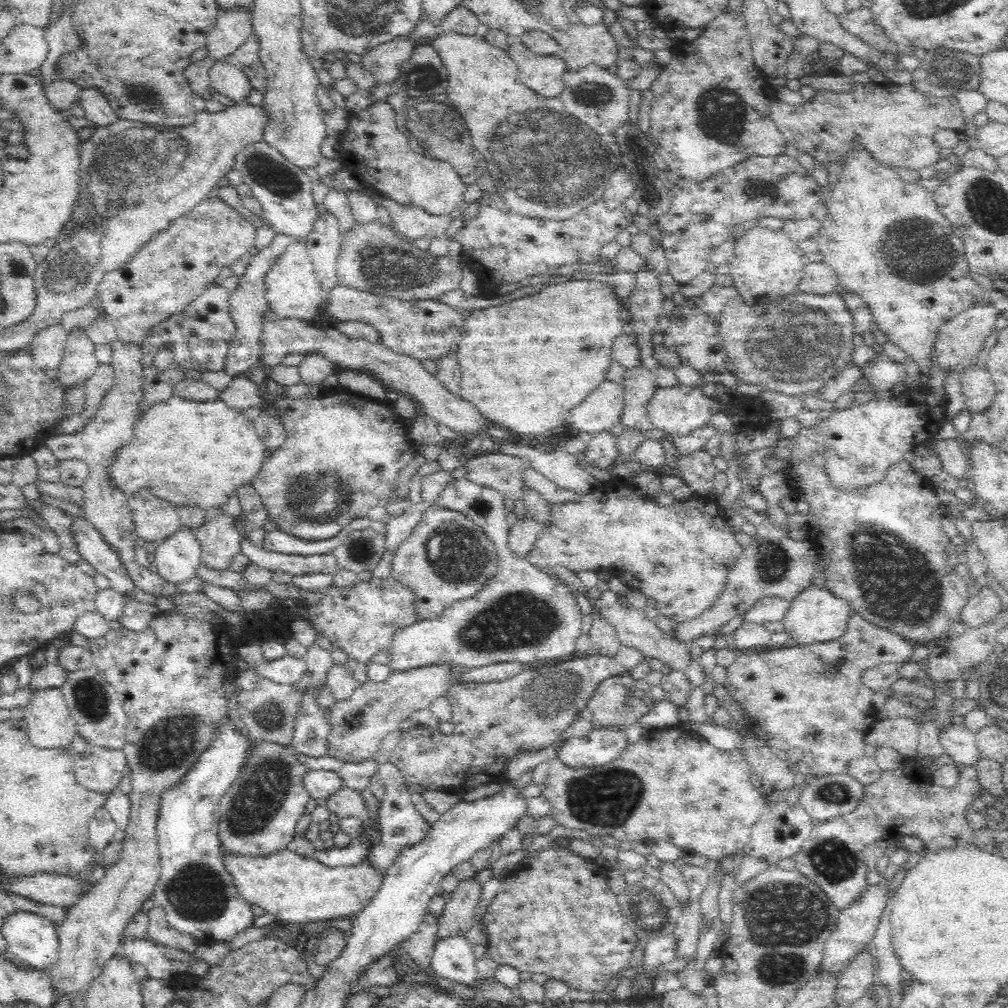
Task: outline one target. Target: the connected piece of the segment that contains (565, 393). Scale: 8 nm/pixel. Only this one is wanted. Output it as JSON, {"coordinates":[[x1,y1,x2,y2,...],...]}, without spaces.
{"coordinates":[[567,278,560,279,553,285,546,285,546,288,542,288,540,292,536,292,532,296,524,296,498,306,488,303,482,308,469,311,469,314,465,316,462,336,456,350,461,370,459,395,464,400,468,400,468,403,471,403,484,418,494,422,497,427,509,431,515,438,525,438,528,435,542,437,543,434,560,429,567,425,570,410,580,405,594,388,606,381,605,374,612,360,611,348,614,339,620,336,622,330,627,327,626,322,620,318,621,311,622,307,620,301,618,301,618,294,612,284,600,282,600,280,567,280]]}

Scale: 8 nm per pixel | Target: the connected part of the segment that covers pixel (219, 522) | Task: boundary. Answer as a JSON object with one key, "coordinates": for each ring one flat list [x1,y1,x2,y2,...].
{"coordinates":[[220,506,205,510,204,522,195,528,201,545,201,562,212,568,229,568,229,561,241,552,243,537,238,532,238,518,226,514]]}

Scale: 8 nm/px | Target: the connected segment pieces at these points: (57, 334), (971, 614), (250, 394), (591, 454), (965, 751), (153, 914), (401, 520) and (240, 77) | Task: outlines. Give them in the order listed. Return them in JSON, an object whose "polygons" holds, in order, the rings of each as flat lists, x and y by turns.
{"polygons":[[[61,324,39,330,26,350,38,368,56,370,65,355,69,334]],[[983,582,962,609,961,620,968,621,972,626,980,626,995,622,1002,612,1004,606,1000,596]],[[247,375,234,376,230,384,219,392,218,400,222,400,231,410,243,413,250,408,262,406,259,386,250,381]],[[603,431,593,436,585,448,585,460,589,467,595,466,597,469,608,469,622,454,620,451,620,436,612,434,610,431]],[[952,724,939,734,939,742,950,755,952,762,958,766,975,767,982,759,975,733,963,724]],[[156,906,148,912,149,929,147,938,161,948,180,949,187,952,191,957,196,953,198,942,190,935,185,935,169,927,165,911]],[[420,500,419,503,415,505,411,504,401,514,392,517,388,521,385,545,393,554,395,553,395,549,410,537,412,529,416,526,426,506,428,506,428,503]],[[217,61,209,72,216,94,227,96,236,103,243,102,255,88,246,73,224,61]]]}

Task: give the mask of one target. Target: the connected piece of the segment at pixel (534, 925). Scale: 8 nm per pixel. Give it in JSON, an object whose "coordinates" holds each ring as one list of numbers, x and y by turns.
{"coordinates":[[552,846,544,849,532,864,504,878,501,892,478,917,476,925,488,938,487,949,492,960,519,972,548,974,572,989,586,992,603,991,613,984,616,974,630,964,640,938,624,919,603,870,596,859,576,855,566,847]]}

